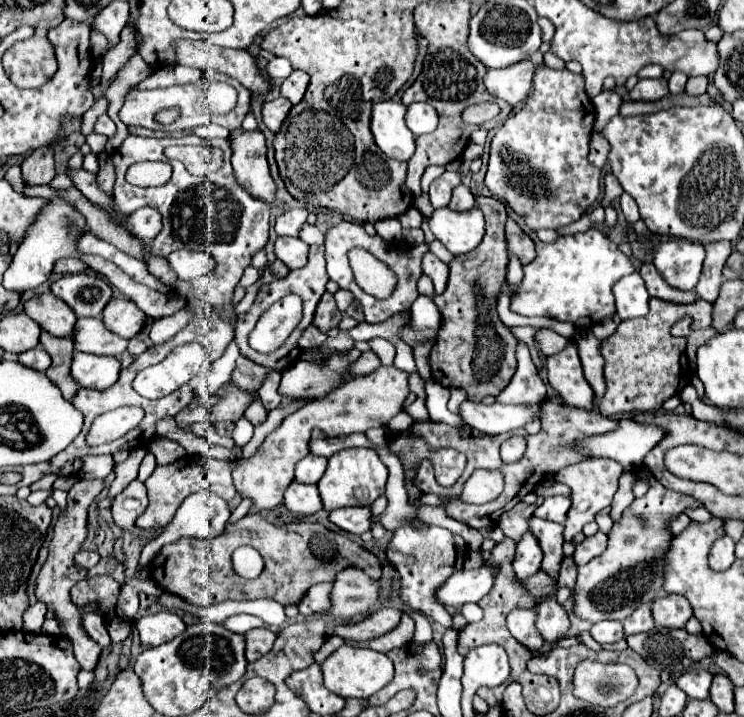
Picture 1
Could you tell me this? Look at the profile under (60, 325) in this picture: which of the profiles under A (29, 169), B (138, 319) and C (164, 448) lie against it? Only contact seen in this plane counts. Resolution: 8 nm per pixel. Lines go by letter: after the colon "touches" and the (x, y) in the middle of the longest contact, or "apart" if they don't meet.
A: apart
B: apart
C: apart

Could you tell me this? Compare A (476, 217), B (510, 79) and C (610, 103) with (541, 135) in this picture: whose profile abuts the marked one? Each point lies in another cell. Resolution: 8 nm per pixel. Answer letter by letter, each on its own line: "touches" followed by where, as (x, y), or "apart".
A: apart
B: touches (532, 86)
C: touches (594, 115)

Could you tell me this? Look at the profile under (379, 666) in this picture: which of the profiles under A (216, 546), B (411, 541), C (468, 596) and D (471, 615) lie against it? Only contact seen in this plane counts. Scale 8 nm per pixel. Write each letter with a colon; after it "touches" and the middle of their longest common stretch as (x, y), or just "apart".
A: apart
B: apart
C: apart
D: apart

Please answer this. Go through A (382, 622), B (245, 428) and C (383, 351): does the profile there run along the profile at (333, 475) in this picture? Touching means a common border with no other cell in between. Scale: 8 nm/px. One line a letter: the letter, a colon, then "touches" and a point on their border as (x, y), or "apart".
A: apart
B: apart
C: apart

